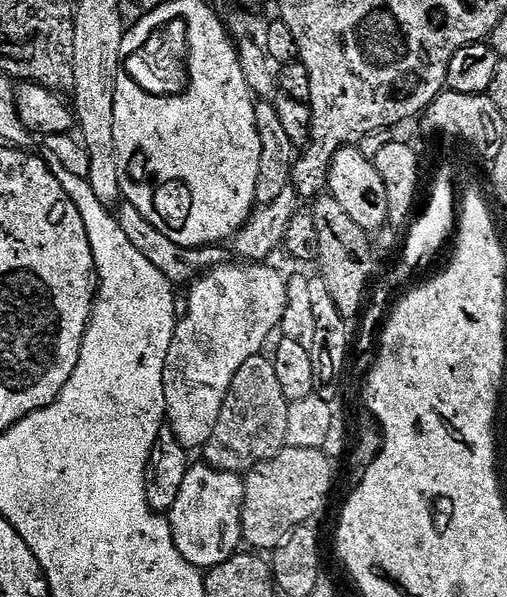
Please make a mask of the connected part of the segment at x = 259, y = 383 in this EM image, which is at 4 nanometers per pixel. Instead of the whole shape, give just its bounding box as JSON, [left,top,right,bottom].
[202,354,290,474]

